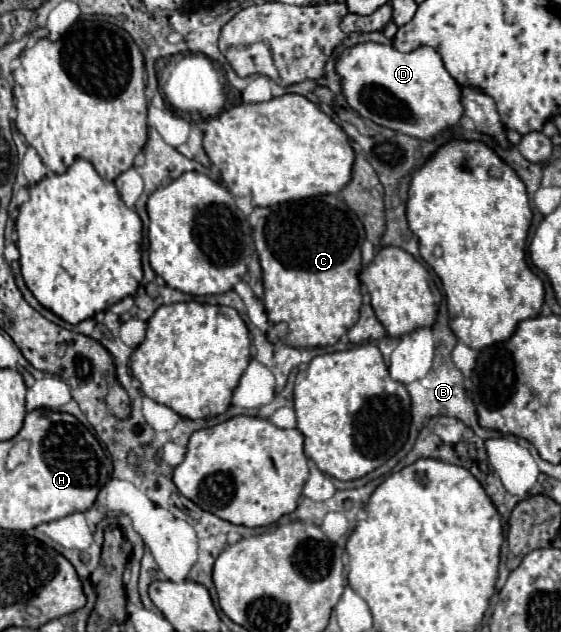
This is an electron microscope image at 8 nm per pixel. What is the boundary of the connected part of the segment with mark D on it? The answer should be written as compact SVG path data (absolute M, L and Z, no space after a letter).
M362 42L352 46L346 56L338 56L336 74L348 108L362 118L414 138L430 140L464 114L460 86L444 68L440 54L430 46L398 52L394 46Z

